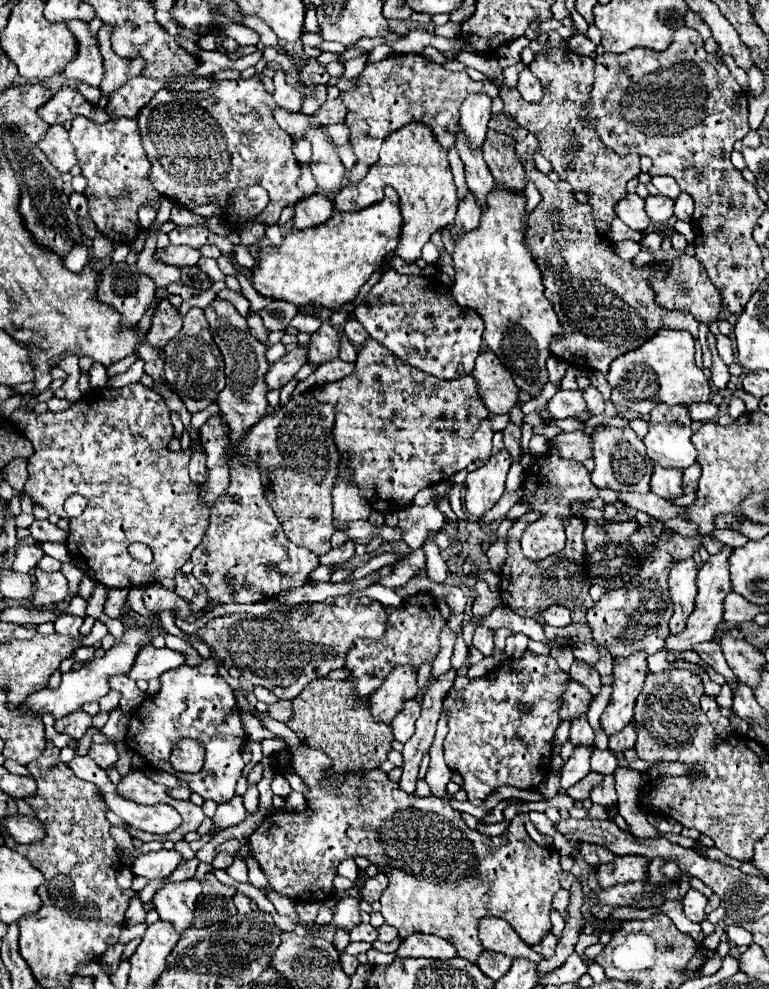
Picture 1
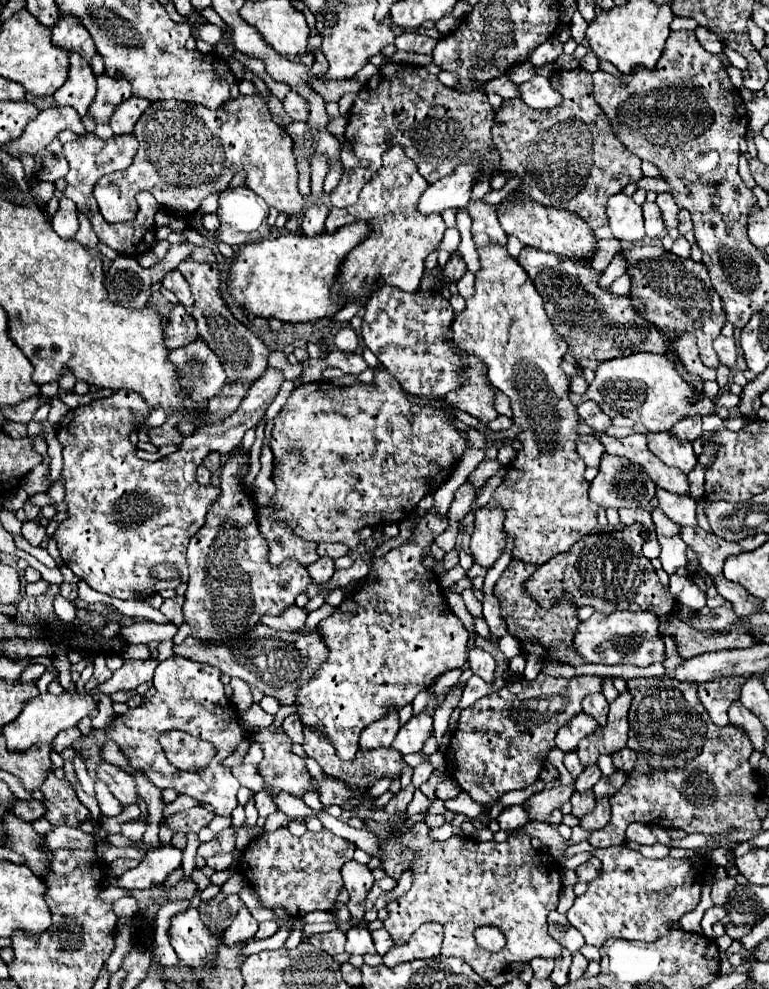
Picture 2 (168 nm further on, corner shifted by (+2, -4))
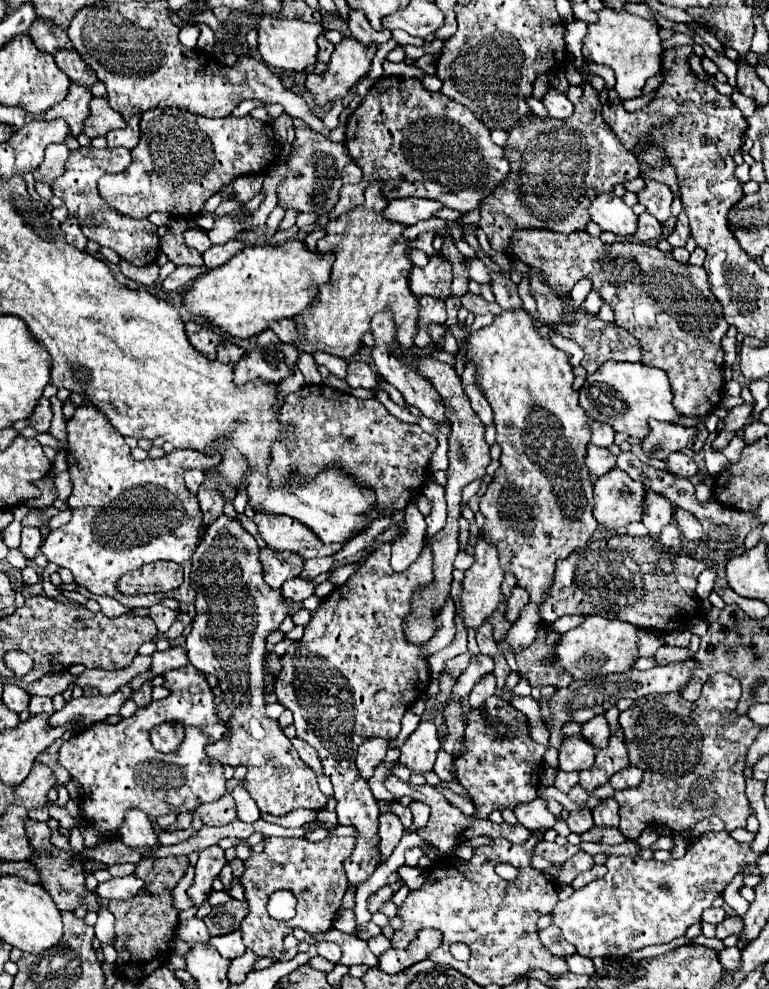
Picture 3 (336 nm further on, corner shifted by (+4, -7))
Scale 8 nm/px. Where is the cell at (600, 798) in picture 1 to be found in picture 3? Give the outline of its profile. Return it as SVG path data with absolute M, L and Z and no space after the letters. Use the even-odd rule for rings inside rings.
M592 828L580 836L584 842L602 842L602 844L616 845L628 840L622 832L616 828Z

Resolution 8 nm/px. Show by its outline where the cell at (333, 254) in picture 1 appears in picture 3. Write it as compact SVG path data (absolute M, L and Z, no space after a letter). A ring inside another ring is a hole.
M288 240L280 246L254 246L238 252L220 268L198 276L182 294L186 310L218 326L236 338L258 336L268 330L272 320L294 318L312 306L316 288L328 282L332 256L318 256L310 252L304 242Z

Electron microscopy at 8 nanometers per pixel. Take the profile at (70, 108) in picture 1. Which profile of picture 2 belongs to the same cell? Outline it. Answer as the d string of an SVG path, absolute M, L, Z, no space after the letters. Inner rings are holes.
M54 105L50 109L40 111L40 115L26 125L22 137L4 145L4 149L10 155L18 155L22 151L36 155L40 149L44 149L64 129L70 129L76 135L86 133L86 127L82 125L82 119L78 117L78 113L74 113L74 109Z

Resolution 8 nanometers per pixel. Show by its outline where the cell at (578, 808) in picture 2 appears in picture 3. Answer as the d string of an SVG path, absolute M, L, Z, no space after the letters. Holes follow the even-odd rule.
M588 808L578 810L578 812L570 812L566 824L568 824L568 828L570 828L572 832L584 834L584 832L588 832L588 830L594 826L594 822L592 822L592 812L590 812Z

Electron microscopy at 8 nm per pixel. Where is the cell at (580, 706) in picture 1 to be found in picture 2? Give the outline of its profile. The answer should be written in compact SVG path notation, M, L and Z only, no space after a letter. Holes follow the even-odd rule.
M578 713L574 715L562 729L558 729L558 735L556 735L556 745L568 753L568 751L574 751L578 741L584 739L586 735L590 735L594 729L598 727L598 723L592 719L592 717L586 717L586 713Z

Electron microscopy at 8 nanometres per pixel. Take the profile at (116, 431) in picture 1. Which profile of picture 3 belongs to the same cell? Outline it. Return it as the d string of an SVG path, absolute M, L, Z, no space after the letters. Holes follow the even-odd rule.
M82 404L68 420L68 464L70 464L70 478L72 478L72 494L68 498L72 520L58 530L50 530L48 538L44 540L42 554L48 558L48 562L54 562L60 568L68 568L74 576L74 582L78 586L84 586L92 594L110 596L126 608L140 608L140 606L150 608L158 602L159 594L134 595L128 598L116 590L116 580L124 572L140 568L146 562L172 560L184 568L184 584L163 595L186 604L194 604L196 591L191 581L190 558L200 540L198 530L202 524L202 512L196 495L186 496L186 486L182 476L190 468L210 470L212 466L218 464L218 456L208 456L196 450L172 450L162 458L146 458L144 462L134 460L128 444L124 442L124 436L120 436L120 432L112 428L110 420L104 414L100 414L100 410L94 408L92 404Z

